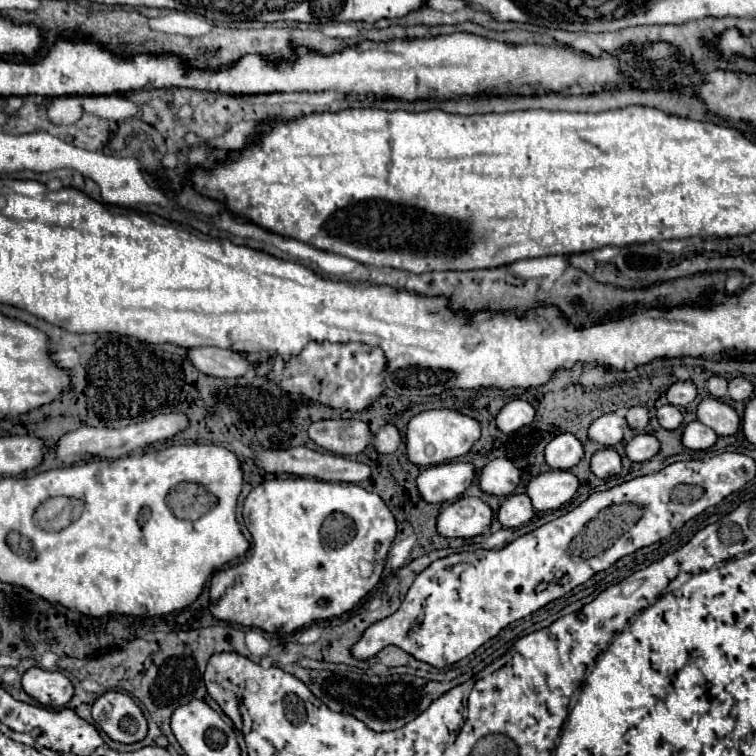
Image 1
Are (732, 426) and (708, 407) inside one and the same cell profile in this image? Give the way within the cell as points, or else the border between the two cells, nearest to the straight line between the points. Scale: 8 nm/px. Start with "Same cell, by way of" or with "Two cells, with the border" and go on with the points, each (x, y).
Same cell, by way of (721, 416)

